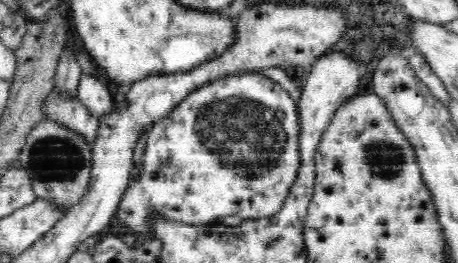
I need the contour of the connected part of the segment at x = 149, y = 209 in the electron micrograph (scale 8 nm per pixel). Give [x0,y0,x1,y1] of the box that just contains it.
[118,75,300,241]

